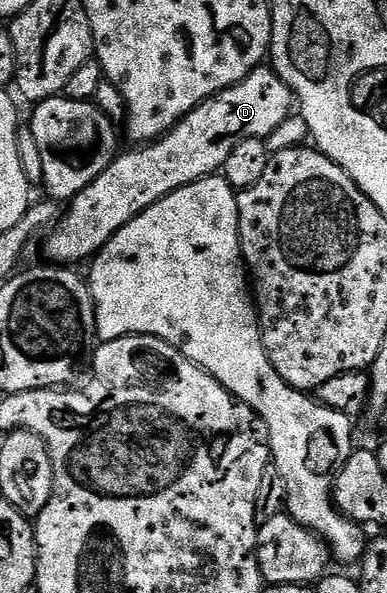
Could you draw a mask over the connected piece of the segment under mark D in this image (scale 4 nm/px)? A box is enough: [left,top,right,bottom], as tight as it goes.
[45,66,295,266]

